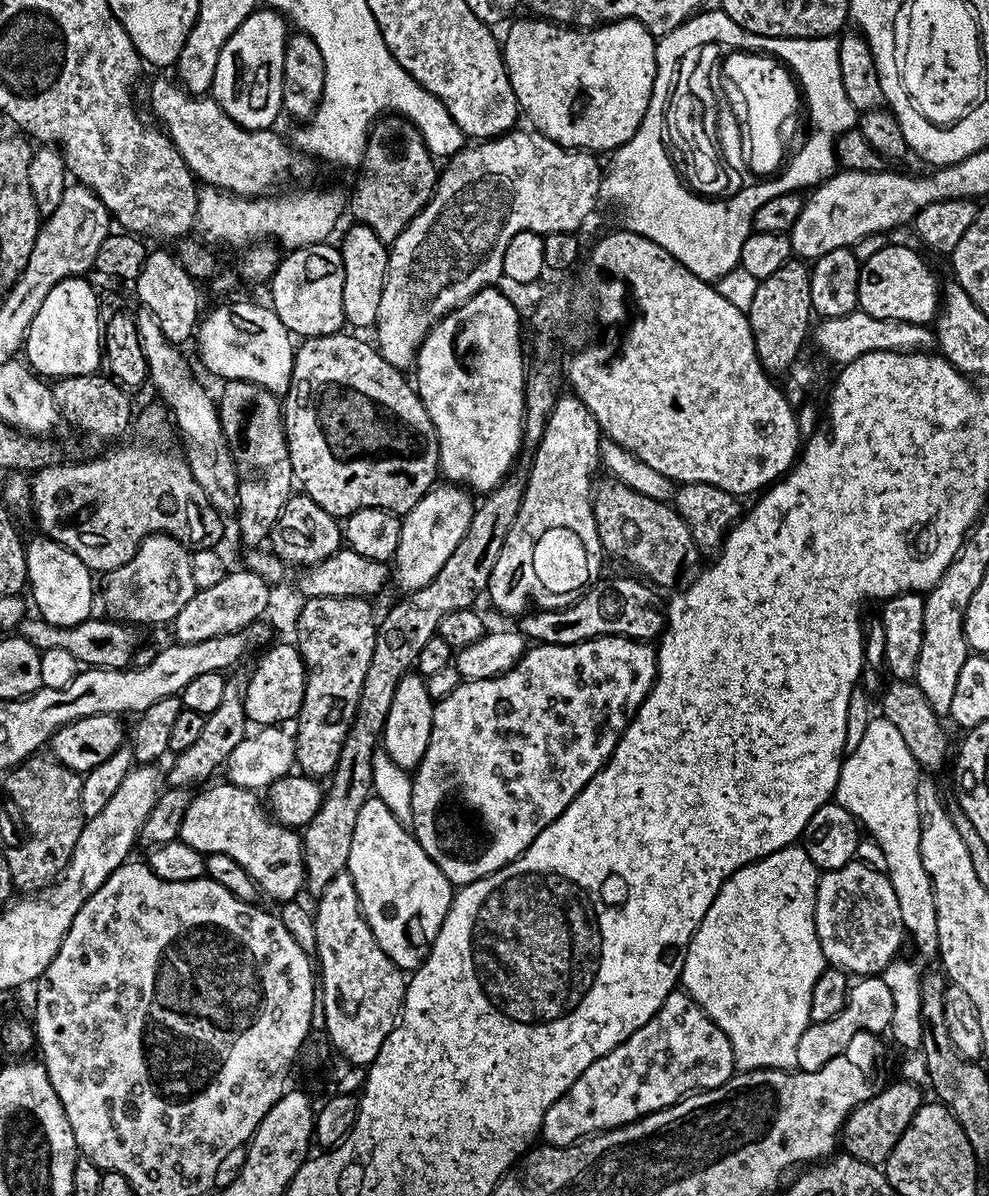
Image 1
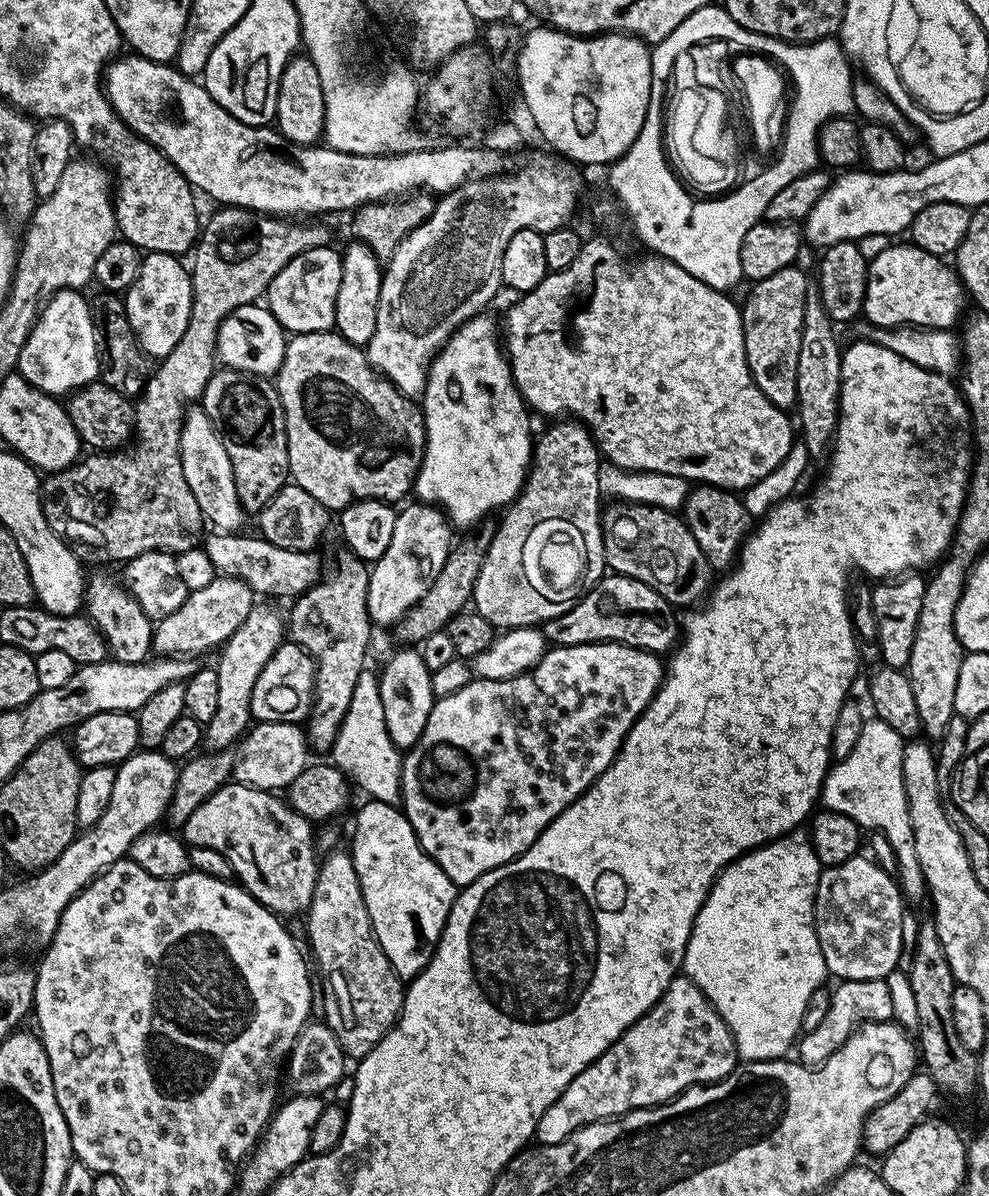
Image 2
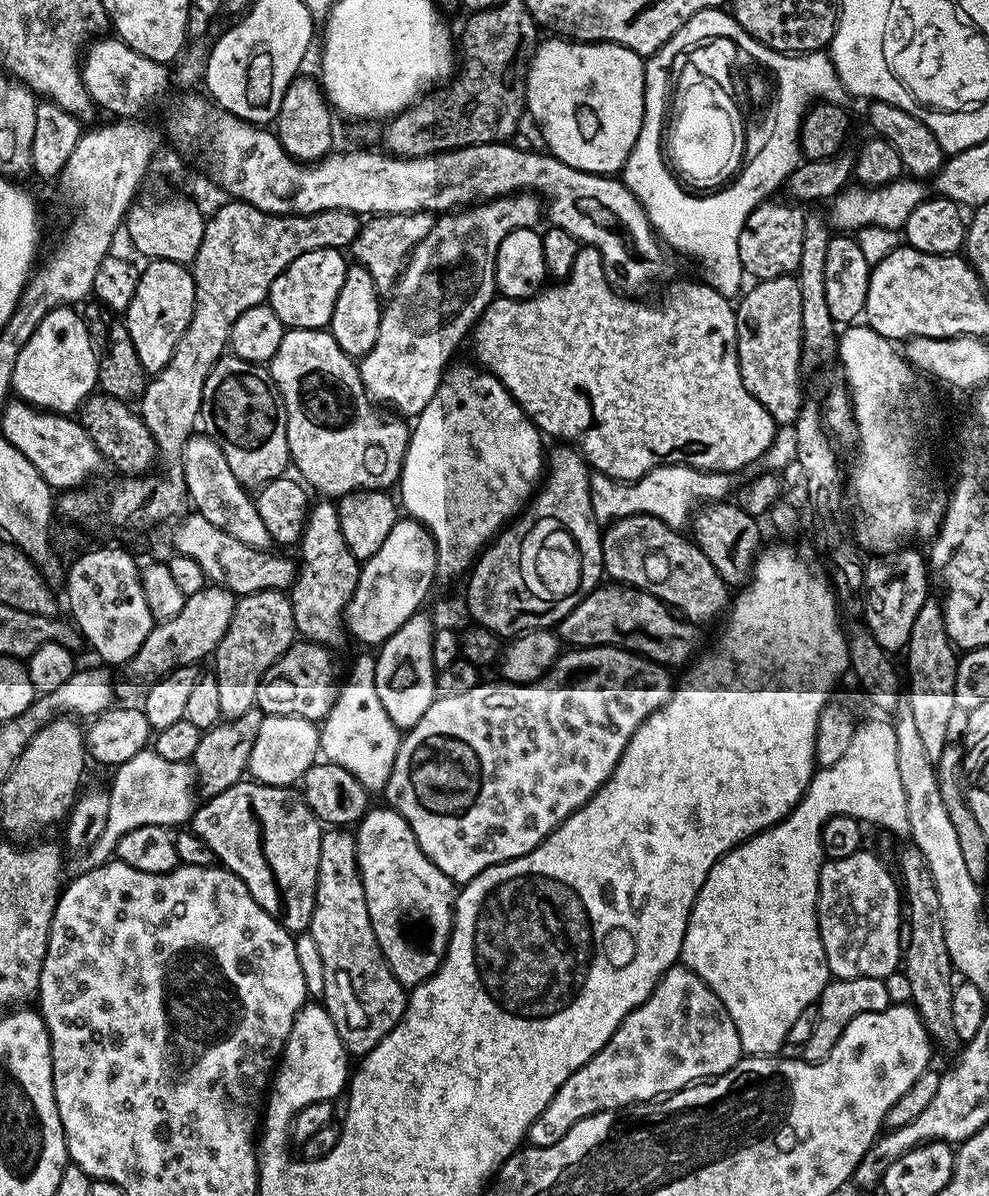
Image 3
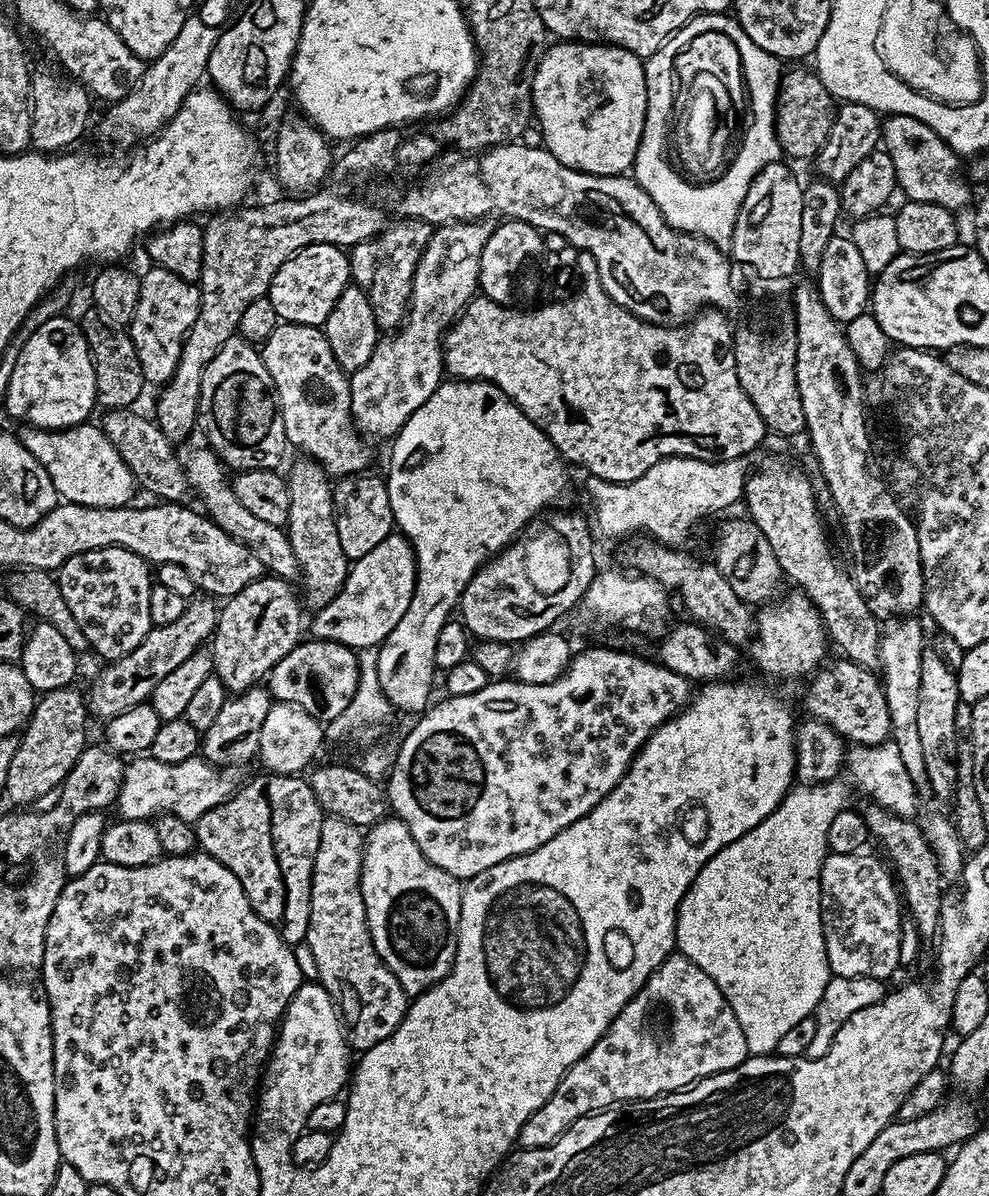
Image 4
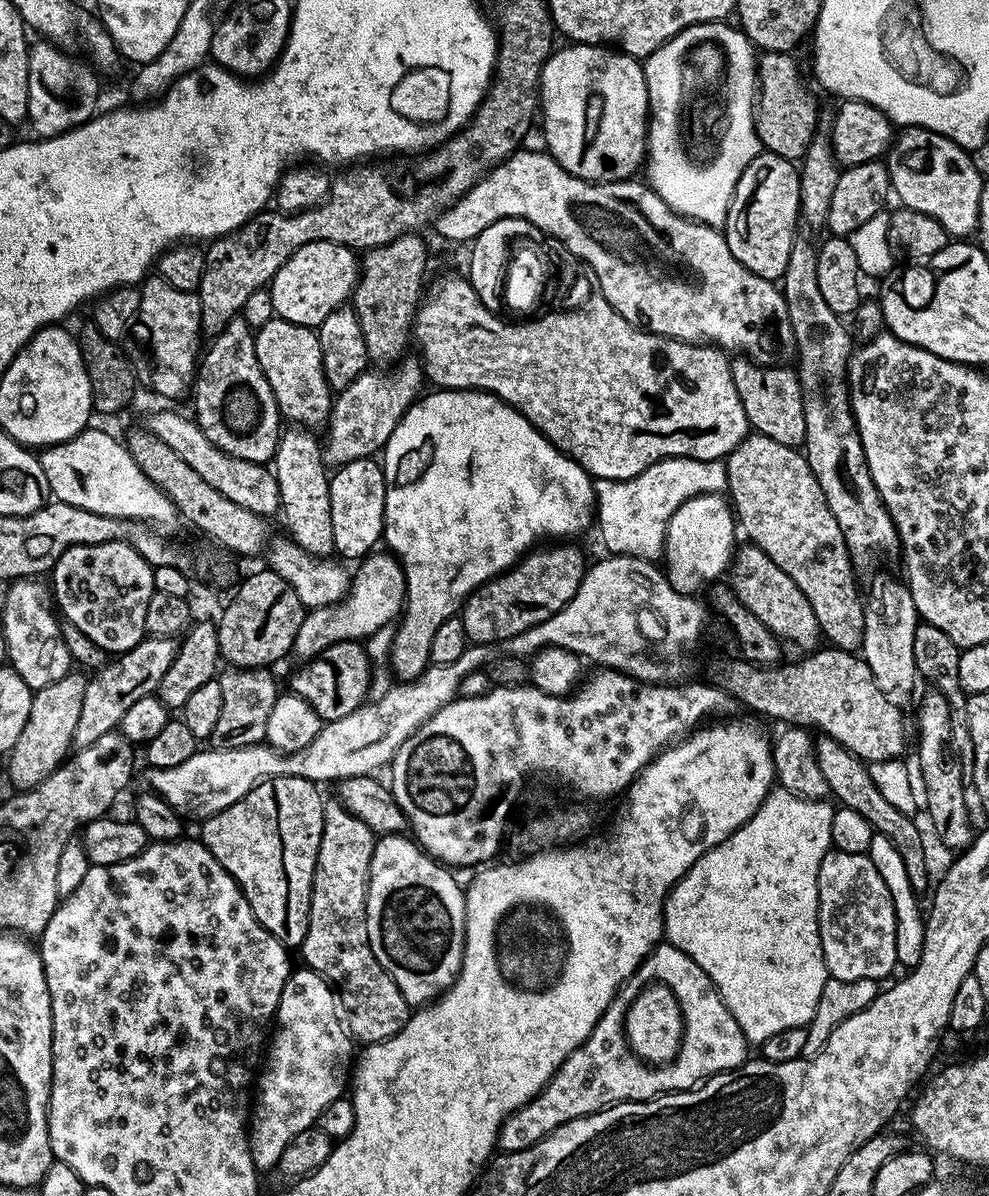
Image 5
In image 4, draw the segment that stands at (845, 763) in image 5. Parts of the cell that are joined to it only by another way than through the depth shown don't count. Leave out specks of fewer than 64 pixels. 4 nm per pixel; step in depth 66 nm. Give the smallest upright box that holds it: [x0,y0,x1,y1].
[858,800,946,941]

